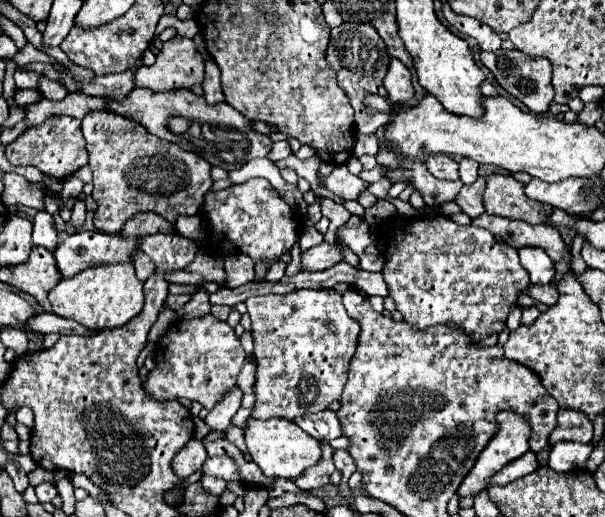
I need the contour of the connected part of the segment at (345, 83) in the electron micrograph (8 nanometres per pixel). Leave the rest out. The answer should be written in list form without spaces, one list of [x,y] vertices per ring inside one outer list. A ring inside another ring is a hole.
[[[344,22],[338,28],[334,28],[332,34],[330,34],[326,60],[336,70],[338,84],[346,92],[346,96],[348,96],[354,112],[356,112],[356,130],[360,134],[374,134],[378,128],[382,128],[388,122],[388,116],[386,116],[386,112],[370,114],[368,108],[364,106],[364,98],[368,94],[388,96],[386,88],[382,84],[382,80],[388,72],[388,66],[390,66],[390,56],[388,56],[386,44],[380,40],[378,32],[370,24]]]

